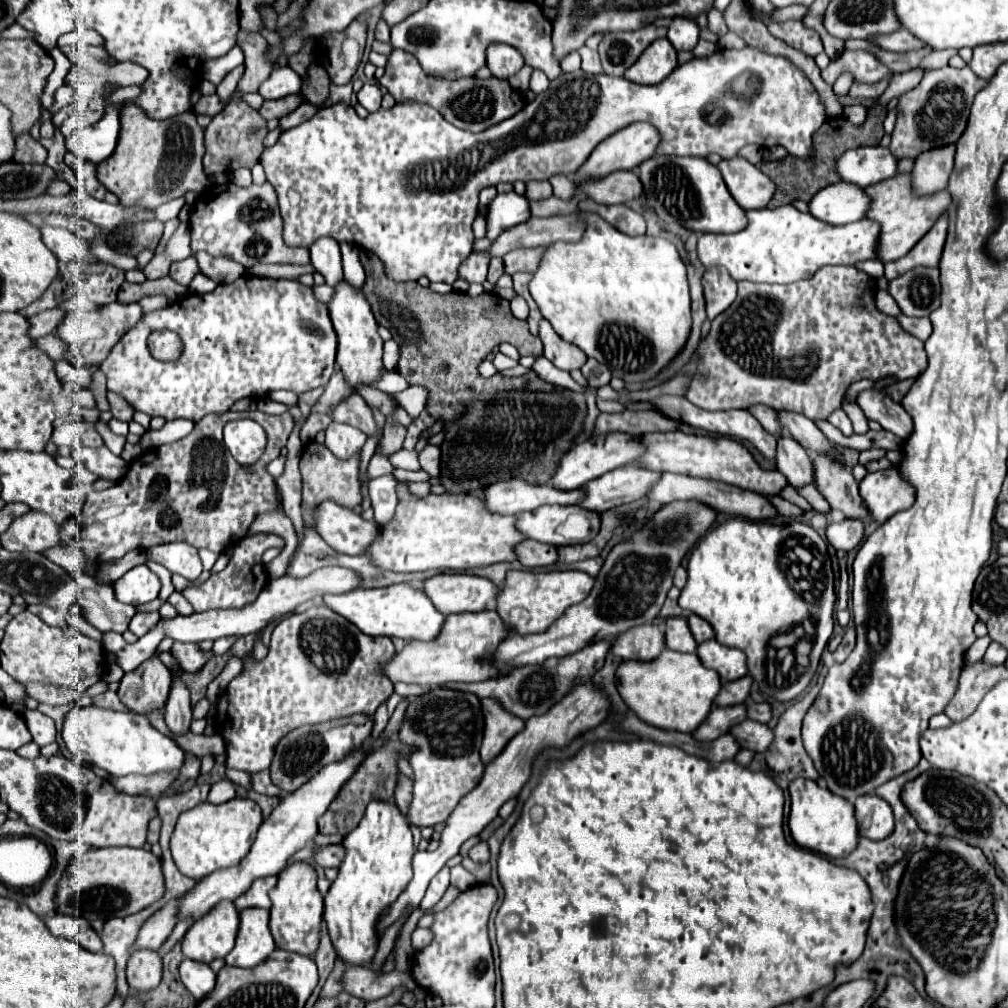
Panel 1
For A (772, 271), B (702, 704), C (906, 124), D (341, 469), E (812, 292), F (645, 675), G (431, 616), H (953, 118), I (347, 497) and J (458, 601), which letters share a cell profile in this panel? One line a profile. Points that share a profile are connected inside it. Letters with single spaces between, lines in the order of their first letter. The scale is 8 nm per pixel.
A
B F
C H
D I
E
G
J

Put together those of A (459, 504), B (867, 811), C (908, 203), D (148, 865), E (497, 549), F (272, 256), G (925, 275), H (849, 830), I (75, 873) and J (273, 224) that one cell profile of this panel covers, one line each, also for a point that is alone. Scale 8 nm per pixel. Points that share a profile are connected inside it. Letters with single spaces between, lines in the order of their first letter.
A E
B
C
D I
F J
G
H

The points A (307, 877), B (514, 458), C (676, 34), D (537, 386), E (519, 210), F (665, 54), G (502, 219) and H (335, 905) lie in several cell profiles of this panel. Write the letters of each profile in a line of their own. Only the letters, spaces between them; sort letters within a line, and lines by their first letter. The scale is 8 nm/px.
A
B D
C
E G
F
H

